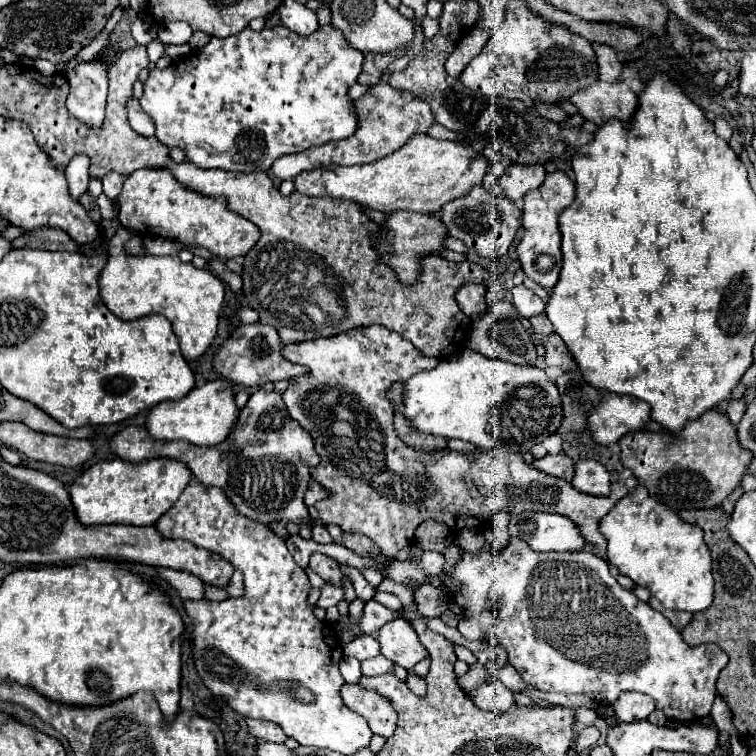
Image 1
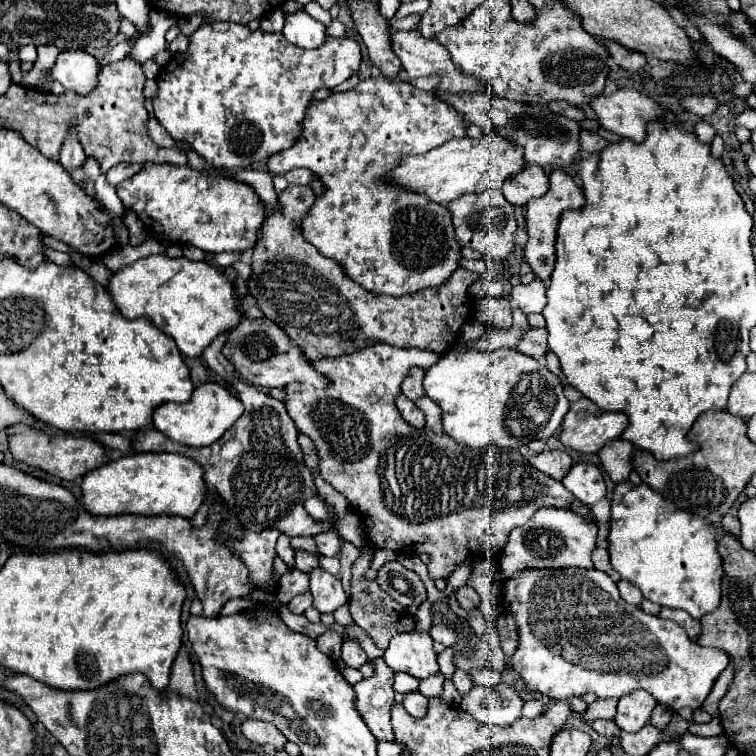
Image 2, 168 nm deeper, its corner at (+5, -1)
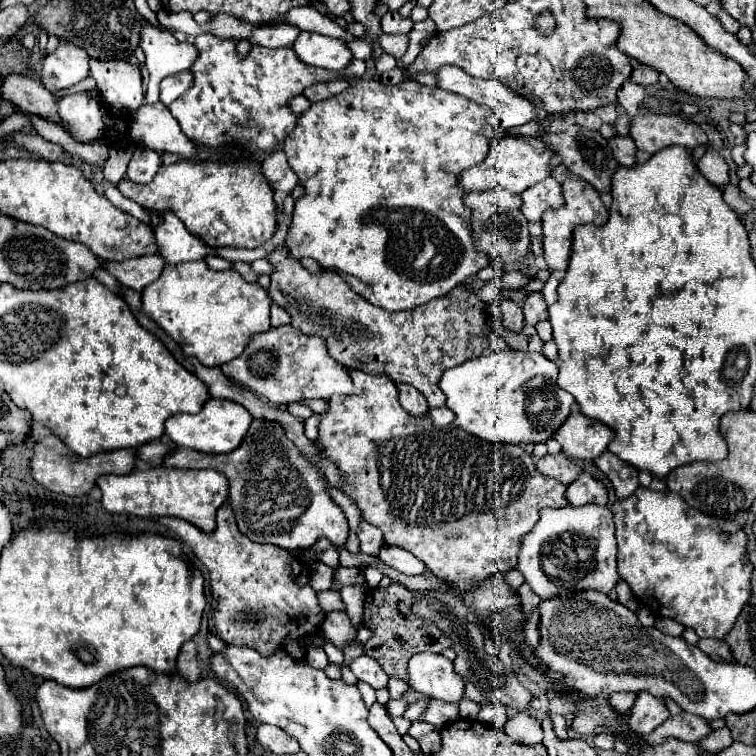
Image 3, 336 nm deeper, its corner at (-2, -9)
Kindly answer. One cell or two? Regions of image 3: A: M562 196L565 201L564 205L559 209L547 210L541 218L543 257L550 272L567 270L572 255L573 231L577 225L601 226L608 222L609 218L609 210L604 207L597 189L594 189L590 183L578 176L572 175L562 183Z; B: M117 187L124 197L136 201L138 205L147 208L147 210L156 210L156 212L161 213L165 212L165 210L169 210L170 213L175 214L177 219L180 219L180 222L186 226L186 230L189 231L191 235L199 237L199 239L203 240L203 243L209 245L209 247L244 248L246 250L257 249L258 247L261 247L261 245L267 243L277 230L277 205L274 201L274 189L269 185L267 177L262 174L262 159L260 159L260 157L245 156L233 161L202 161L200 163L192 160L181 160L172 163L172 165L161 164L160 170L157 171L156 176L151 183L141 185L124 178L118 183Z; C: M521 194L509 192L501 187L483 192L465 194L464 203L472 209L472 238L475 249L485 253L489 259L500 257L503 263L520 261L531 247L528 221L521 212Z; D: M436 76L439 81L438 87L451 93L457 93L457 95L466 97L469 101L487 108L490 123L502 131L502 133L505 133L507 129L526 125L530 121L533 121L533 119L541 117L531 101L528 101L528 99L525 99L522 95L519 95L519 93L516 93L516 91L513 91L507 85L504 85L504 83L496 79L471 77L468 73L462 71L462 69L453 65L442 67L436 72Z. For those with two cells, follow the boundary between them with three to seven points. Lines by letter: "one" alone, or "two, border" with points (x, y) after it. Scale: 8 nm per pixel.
A: one
B: one
C: one
D: one

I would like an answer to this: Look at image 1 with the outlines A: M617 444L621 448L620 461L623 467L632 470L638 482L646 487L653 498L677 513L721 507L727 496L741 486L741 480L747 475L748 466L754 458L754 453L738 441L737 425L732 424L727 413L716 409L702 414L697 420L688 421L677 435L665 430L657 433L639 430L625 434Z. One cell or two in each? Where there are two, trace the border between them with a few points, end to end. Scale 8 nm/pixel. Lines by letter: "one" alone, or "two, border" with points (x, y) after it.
A: one

